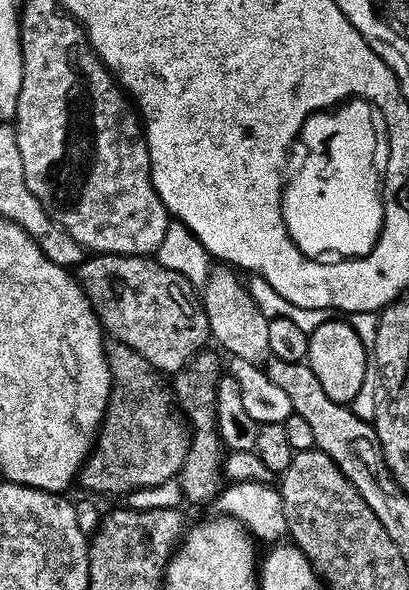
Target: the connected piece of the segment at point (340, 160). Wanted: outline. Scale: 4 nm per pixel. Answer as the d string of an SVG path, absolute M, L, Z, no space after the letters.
M351 97L332 109L314 112L302 124L300 144L306 152L298 172L285 183L282 220L286 232L310 260L329 256L367 256L382 232L386 200L378 198L372 170L372 128L367 101Z

